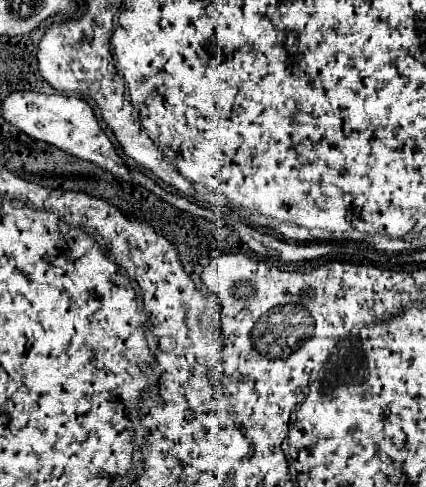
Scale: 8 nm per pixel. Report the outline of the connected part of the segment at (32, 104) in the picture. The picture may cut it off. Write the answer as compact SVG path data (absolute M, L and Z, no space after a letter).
M10 92L6 98L2 98L2 118L16 126L18 130L26 132L28 136L48 142L76 158L88 160L102 170L122 178L122 180L131 181L146 187L146 183L151 178L140 171L129 171L122 158L116 154L110 138L102 132L94 110L88 106L78 96L64 96L64 94L42 94L42 92Z

